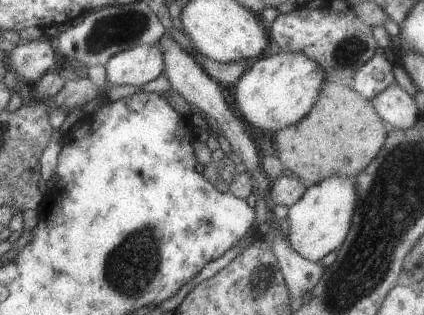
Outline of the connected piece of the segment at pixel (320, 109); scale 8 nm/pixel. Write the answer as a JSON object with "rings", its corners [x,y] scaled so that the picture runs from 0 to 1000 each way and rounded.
{"rings":[[[769,254],[755,283],[736,349],[729,349],[729,359],[708,378],[708,387],[653,419],[651,470],[656,470],[656,502],[672,533],[689,540],[698,559],[719,571],[724,587],[750,584],[783,556],[830,556],[837,562],[889,498],[922,406],[920,394],[896,375],[870,311],[842,295],[823,267],[804,270]]]}

